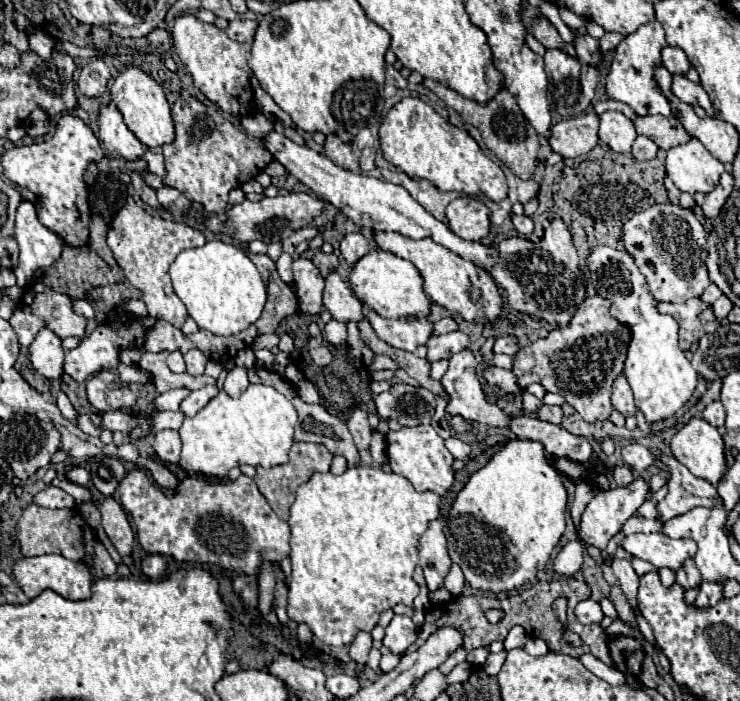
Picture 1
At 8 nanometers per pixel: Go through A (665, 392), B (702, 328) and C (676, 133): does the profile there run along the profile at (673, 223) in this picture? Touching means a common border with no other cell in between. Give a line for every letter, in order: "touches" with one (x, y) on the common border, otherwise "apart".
A: touches (642, 274)
B: touches (680, 302)
C: apart

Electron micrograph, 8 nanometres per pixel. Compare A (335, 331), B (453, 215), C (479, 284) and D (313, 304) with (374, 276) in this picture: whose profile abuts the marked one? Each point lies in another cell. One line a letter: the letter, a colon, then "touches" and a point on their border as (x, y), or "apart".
A: apart
B: apart
C: touches (413, 265)
D: apart

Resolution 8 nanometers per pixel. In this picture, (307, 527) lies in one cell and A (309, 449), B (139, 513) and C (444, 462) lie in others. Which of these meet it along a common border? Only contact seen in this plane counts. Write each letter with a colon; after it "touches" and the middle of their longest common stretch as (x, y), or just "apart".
A: touches (299, 486)
B: touches (289, 537)
C: touches (415, 487)

